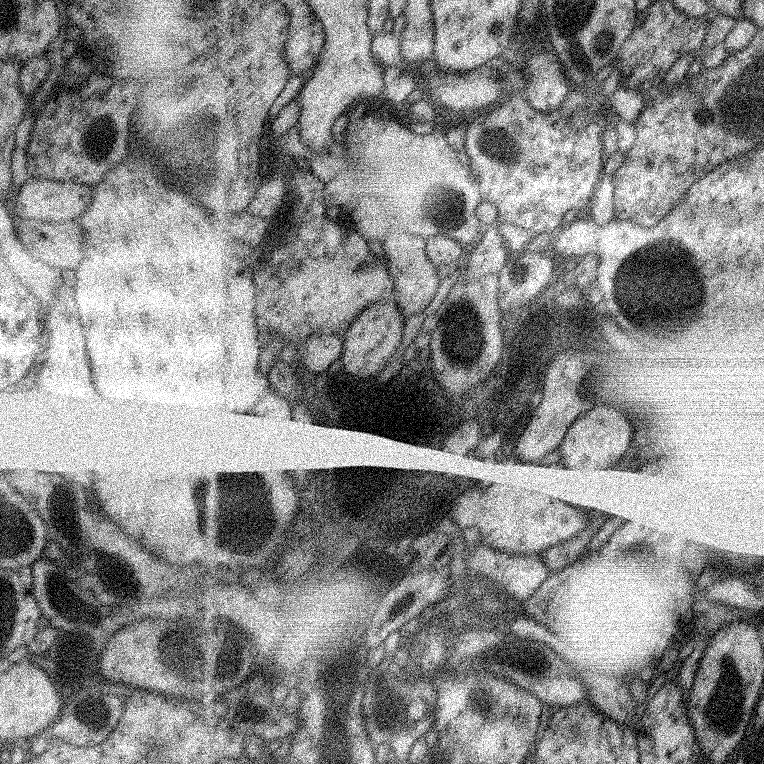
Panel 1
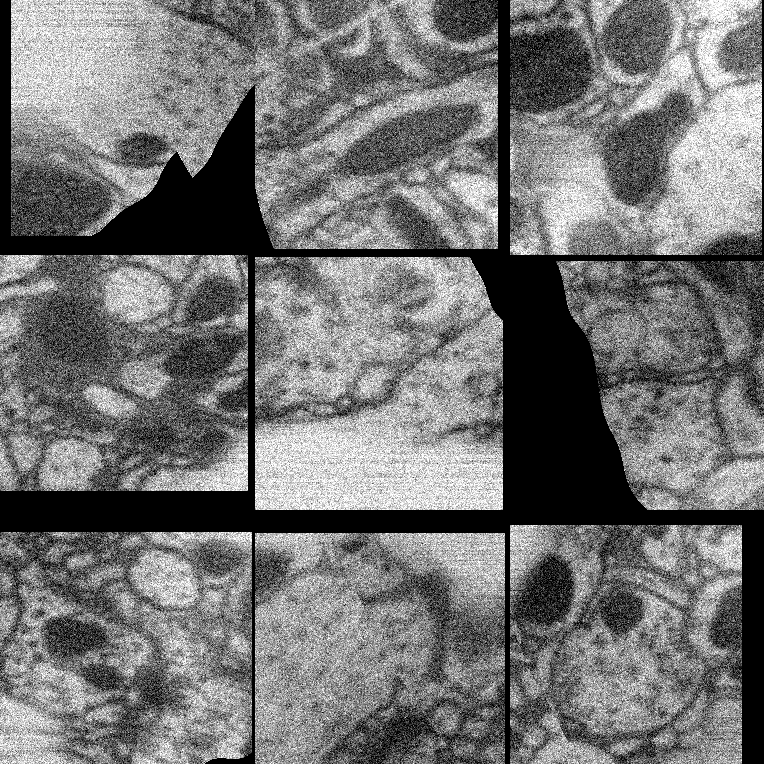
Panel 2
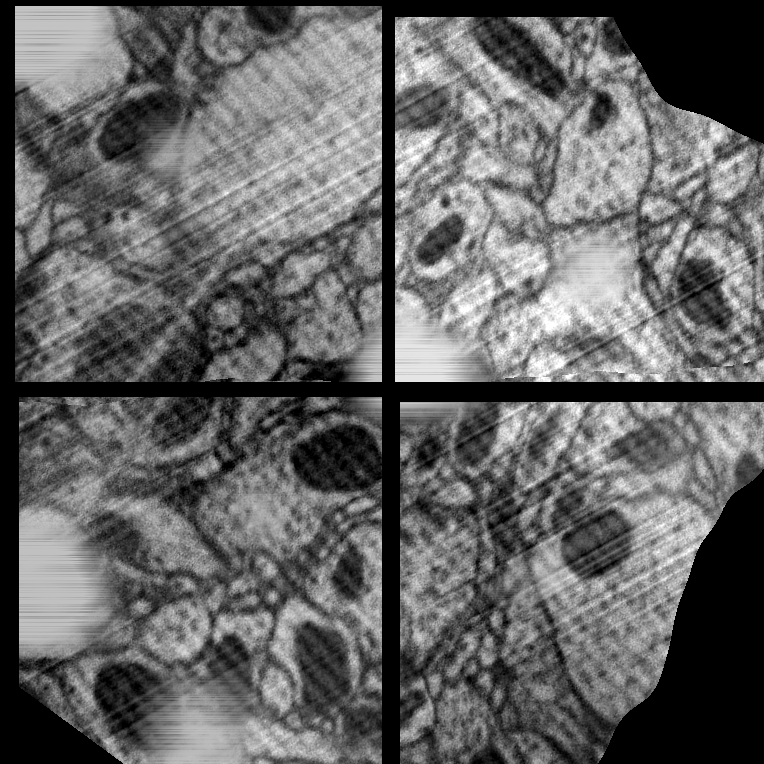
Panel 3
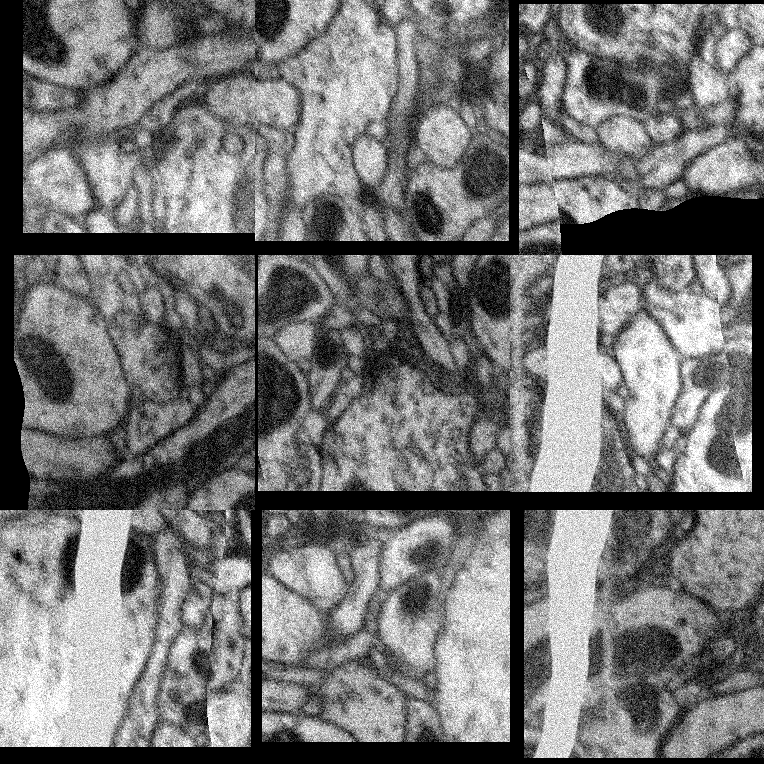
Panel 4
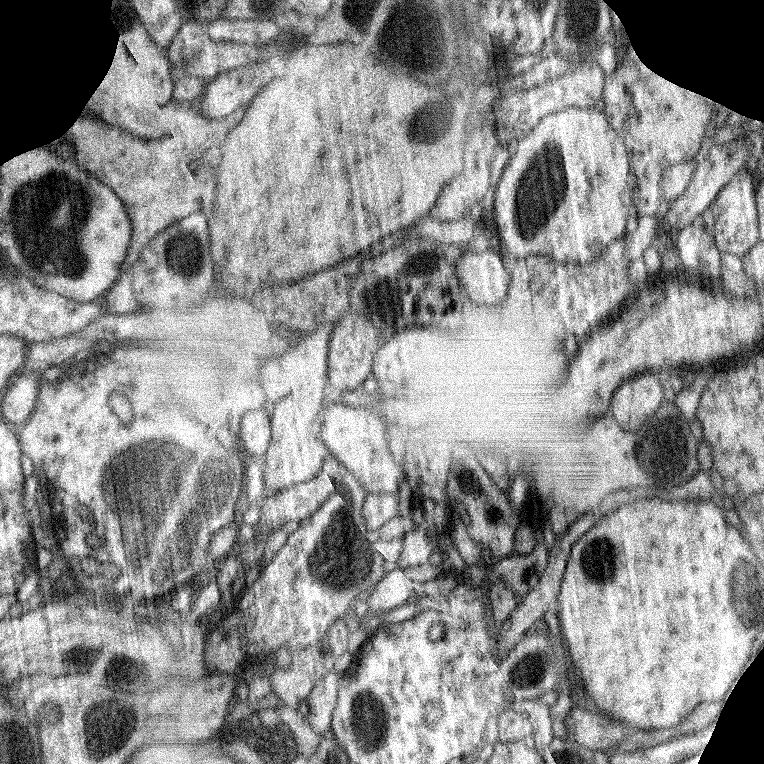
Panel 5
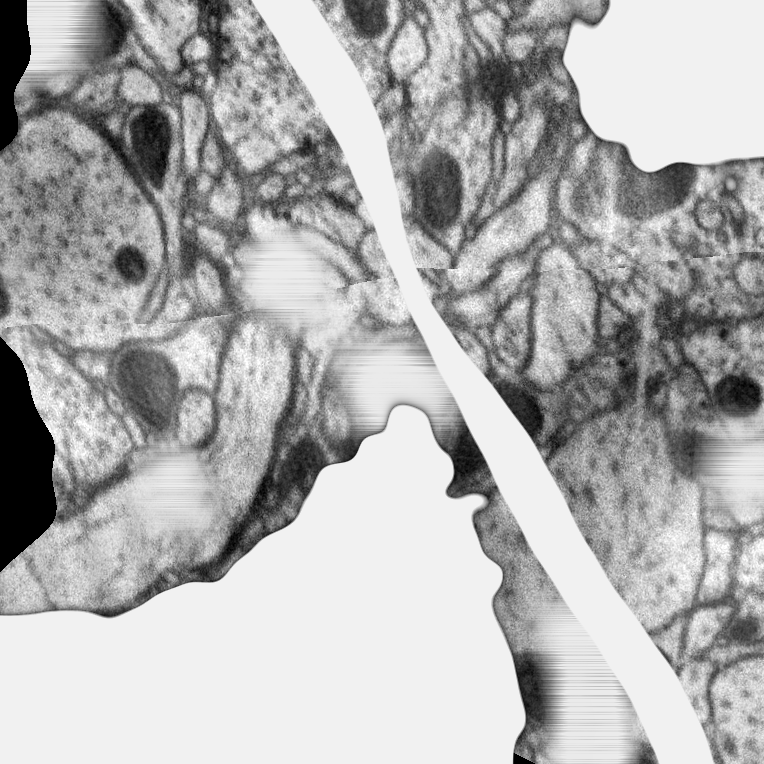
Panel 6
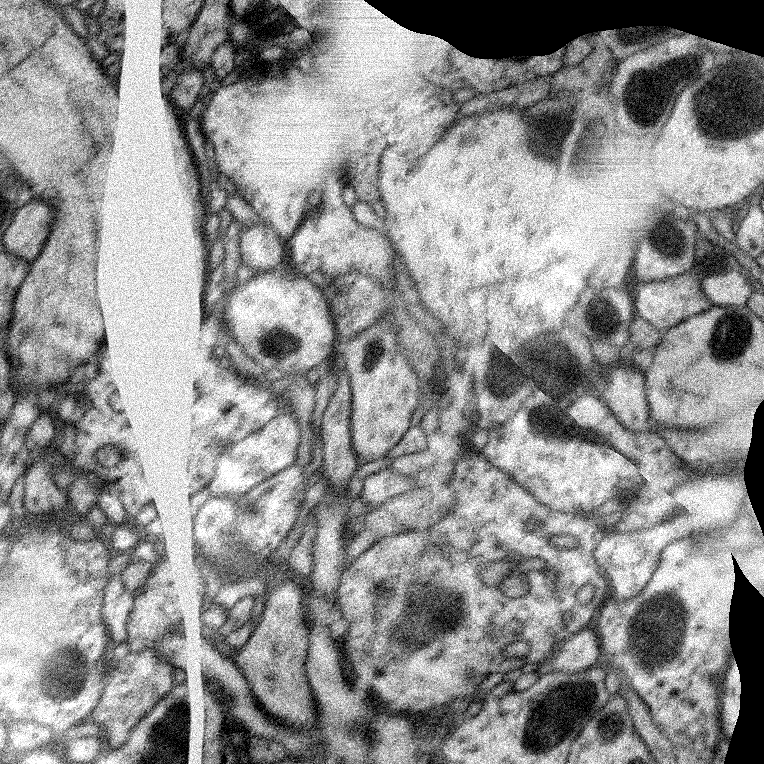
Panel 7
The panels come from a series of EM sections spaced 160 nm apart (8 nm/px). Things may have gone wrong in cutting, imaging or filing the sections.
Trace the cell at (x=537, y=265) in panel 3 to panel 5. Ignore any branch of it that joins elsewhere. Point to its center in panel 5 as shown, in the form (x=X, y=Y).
(x=483, y=276)

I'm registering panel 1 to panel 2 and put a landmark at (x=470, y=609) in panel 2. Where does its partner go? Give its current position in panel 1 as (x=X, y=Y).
(x=166, y=175)

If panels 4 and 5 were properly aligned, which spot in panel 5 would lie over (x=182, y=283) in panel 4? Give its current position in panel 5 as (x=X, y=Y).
(x=49, y=497)

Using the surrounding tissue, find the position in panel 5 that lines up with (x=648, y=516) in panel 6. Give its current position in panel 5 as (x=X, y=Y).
(x=297, y=147)

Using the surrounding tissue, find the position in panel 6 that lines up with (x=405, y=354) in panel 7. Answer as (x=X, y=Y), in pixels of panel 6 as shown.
(x=567, y=397)

